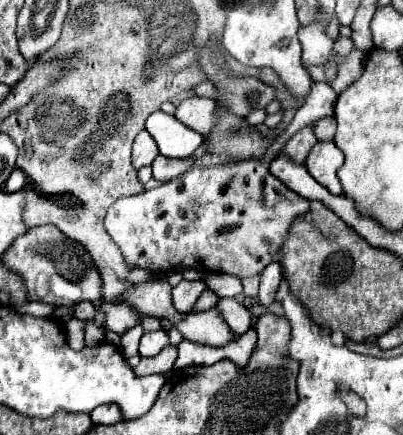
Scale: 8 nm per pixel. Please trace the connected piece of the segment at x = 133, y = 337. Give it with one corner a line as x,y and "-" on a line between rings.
137,325
127,332
121,338
119,349
124,357
133,357
138,354
138,345
144,330
141,325

